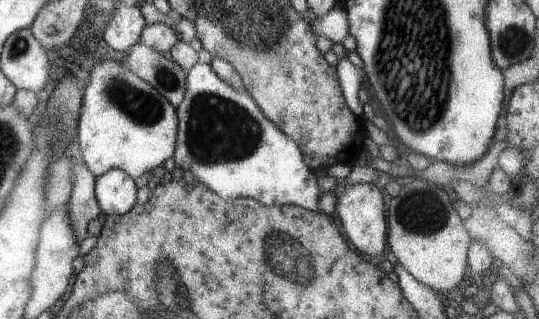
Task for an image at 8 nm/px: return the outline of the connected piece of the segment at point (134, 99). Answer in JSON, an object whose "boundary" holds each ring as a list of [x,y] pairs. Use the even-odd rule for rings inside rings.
{"boundary":[[[103,60],[98,65],[94,66],[89,72],[90,79],[88,83],[82,89],[81,107],[82,112],[78,119],[78,137],[76,137],[76,143],[79,145],[81,153],[81,161],[83,161],[88,168],[88,171],[94,176],[99,176],[101,173],[108,171],[112,168],[121,169],[128,177],[133,180],[140,175],[149,175],[151,171],[158,166],[162,166],[166,159],[173,157],[175,151],[175,135],[177,132],[177,115],[175,107],[172,107],[161,93],[158,93],[149,83],[142,81],[137,75],[134,75],[128,68],[125,68],[121,61],[107,61]]]}

